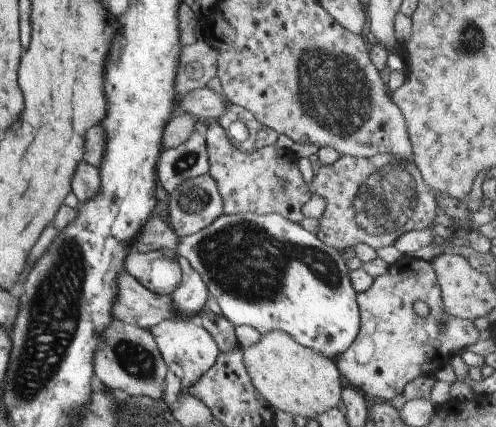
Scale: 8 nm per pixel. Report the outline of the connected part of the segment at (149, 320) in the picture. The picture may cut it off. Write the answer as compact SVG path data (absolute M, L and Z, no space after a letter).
M125 272L117 274L115 286L115 300L111 304L115 320L143 329L167 320L177 321L169 295L150 292Z

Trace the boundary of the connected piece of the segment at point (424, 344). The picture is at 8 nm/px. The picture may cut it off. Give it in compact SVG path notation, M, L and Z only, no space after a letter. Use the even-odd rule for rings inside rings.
M403 255L385 274L373 279L369 290L357 293L360 326L357 337L334 360L343 383L361 391L372 401L388 402L415 378L434 375L449 364L454 353L467 349L478 340L471 320L449 318L443 314L440 287L429 262ZM420 300L429 312L419 316L412 303Z

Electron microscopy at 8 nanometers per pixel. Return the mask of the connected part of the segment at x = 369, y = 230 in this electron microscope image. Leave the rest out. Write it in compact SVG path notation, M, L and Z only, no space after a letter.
M375 154L371 158L341 155L332 164L321 164L308 186L313 194L323 198L325 202L323 214L317 220L318 231L315 233L315 238L324 245L335 248L341 254L346 248L355 248L358 244L365 244L374 249L387 247L394 244L401 234L411 230L423 230L423 228L431 228L433 243L447 242L447 239L443 239L432 230L437 204L413 162L403 162L391 158L389 154Z

